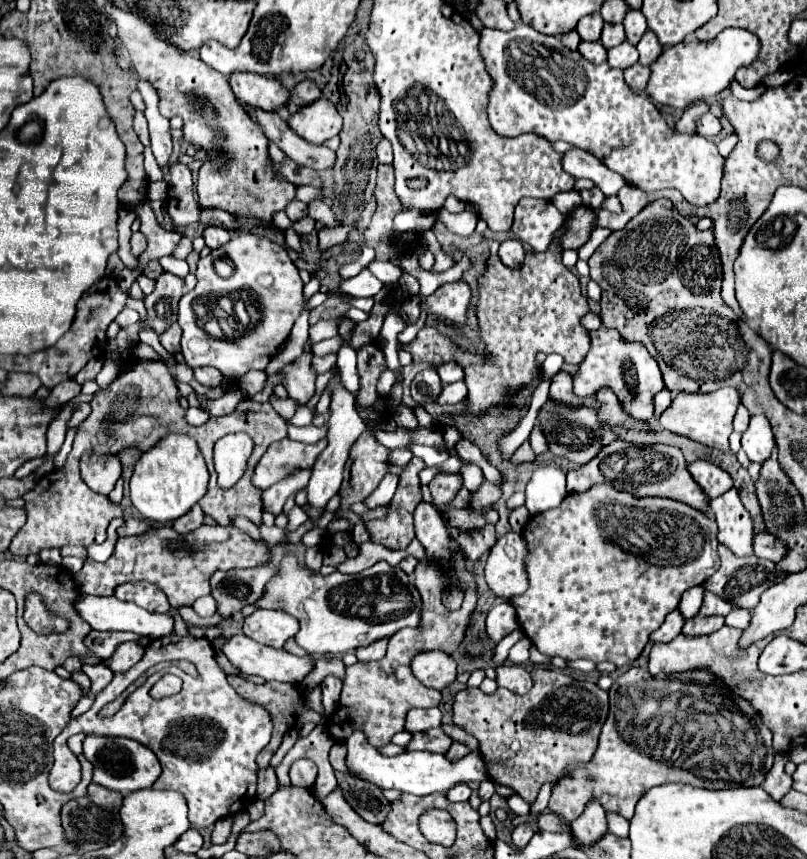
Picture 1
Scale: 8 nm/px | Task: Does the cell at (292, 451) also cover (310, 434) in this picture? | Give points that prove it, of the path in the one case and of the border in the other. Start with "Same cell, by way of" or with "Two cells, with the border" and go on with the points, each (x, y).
Two cells, with the border (287, 437), (291, 438), (292, 440), (303, 442), (306, 444), (315, 444), (316, 442), (319, 442), (321, 439), (325, 439)

